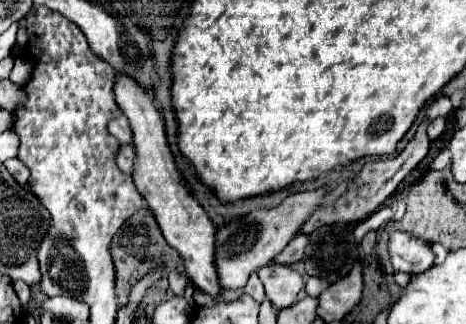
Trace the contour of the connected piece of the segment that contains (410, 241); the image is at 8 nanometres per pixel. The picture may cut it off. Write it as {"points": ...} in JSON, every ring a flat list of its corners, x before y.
{"points":[[392,231,388,239,388,251,390,251,390,263,396,271,404,273,420,273,432,267,434,263,434,251,428,243,420,241,412,233,404,231]]}

